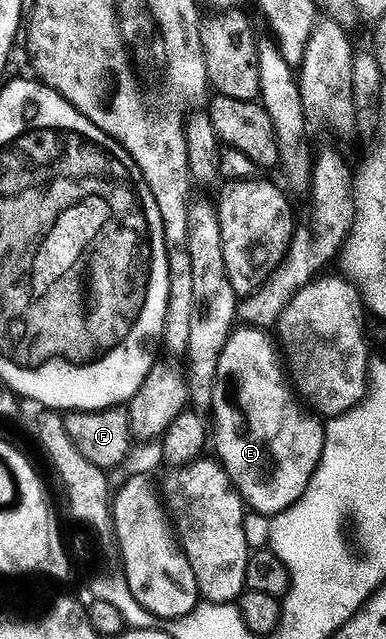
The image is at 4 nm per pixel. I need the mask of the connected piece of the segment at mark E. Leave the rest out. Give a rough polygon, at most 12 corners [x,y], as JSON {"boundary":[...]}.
{"boundary":[[235,330],[212,387],[217,458],[265,517],[304,494],[323,420],[275,340]]}

